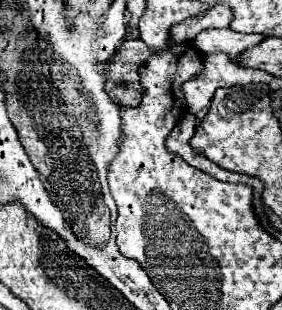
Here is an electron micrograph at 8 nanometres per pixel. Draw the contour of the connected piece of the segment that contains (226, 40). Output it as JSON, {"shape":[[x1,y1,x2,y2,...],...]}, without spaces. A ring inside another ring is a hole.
{"shape":[[225,27,225,29,205,29,193,39,193,43,201,51,223,51,235,61,241,57,243,51,255,47,263,39,265,39,265,35,261,35,261,33,245,35,245,33,237,33,229,27]]}

